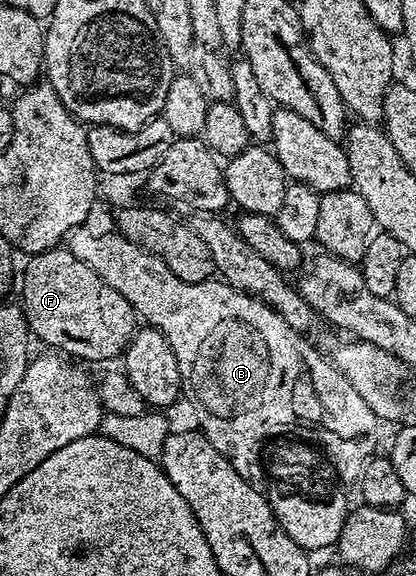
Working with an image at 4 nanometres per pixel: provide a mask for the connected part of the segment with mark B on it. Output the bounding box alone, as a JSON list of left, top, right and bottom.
[66,229,378,487]

